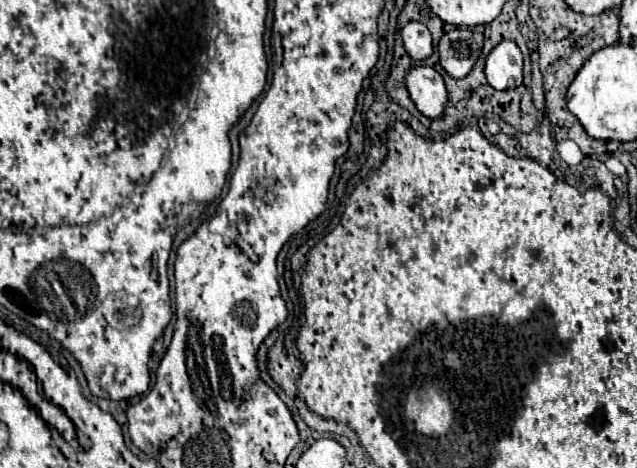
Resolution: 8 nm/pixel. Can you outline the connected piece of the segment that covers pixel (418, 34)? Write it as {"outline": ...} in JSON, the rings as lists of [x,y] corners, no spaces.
{"outline":[[[408,21],[402,27],[400,35],[404,41],[404,49],[412,59],[420,61],[420,59],[426,59],[432,55],[432,37],[430,37],[430,31],[426,29],[424,23]]]}

